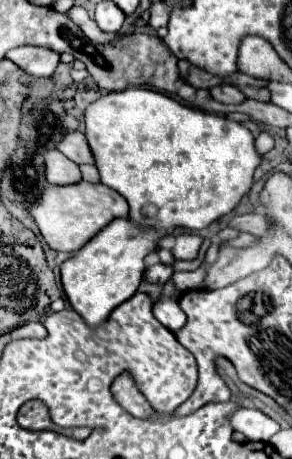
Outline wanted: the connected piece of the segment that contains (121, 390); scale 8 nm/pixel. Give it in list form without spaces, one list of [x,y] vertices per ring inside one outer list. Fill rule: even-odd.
[[[128,373],[118,375],[112,383],[112,395],[114,399],[134,417],[142,417],[142,419],[150,419],[156,417],[152,405],[142,397],[138,385],[134,383],[134,377],[130,377]]]

